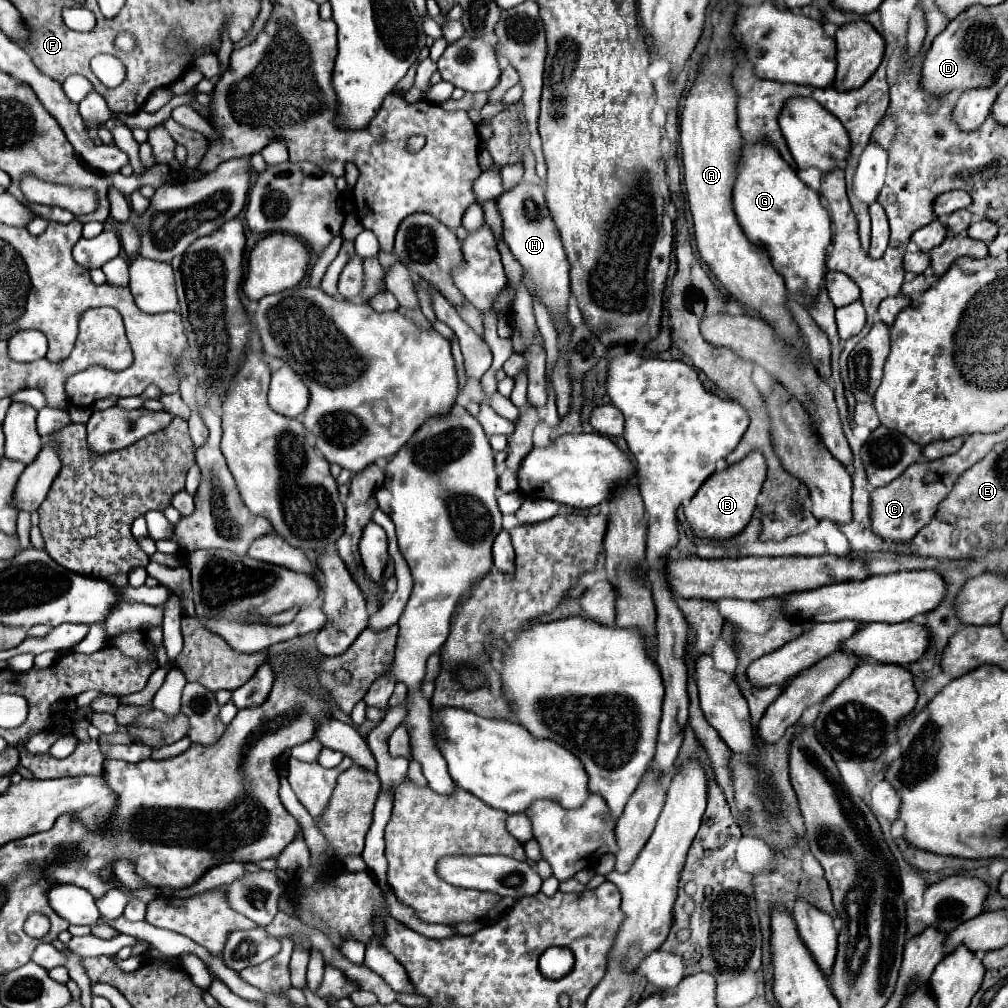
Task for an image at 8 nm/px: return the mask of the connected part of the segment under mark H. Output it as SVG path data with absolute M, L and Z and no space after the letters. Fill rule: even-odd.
M520 181L516 187L504 191L502 195L496 197L496 207L504 223L504 241L508 243L512 255L518 259L518 263L526 269L526 273L532 277L536 293L540 301L546 305L552 317L558 319L558 323L564 323L566 315L566 301L570 295L570 285L568 285L568 259L566 251L562 247L560 235L556 225L552 223L552 217L548 215L546 201L544 201L544 191L542 187L534 183ZM532 199L536 201L538 207L538 219L530 219L524 209L524 201Z

